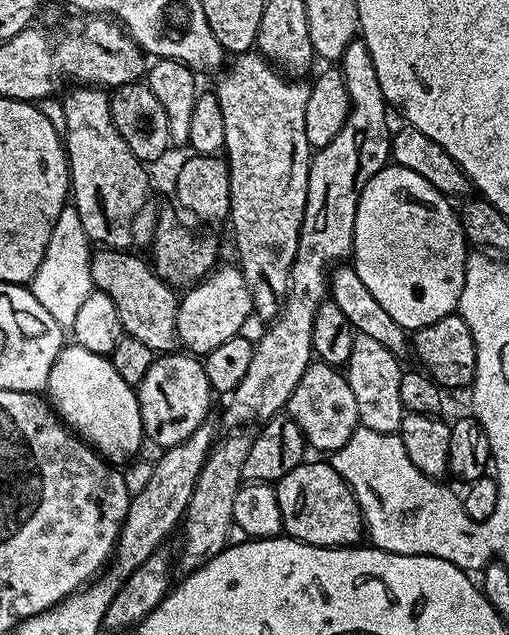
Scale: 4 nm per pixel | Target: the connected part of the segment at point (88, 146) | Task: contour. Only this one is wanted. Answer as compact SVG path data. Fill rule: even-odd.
M73 87L69 98L61 101L65 116L63 144L65 156L69 158L71 205L77 210L79 223L83 223L83 231L90 242L98 246L129 251L137 241L137 220L149 201L149 177L145 174L146 166L134 155L131 147L127 147L123 135L115 131L109 98L110 94L101 87Z

